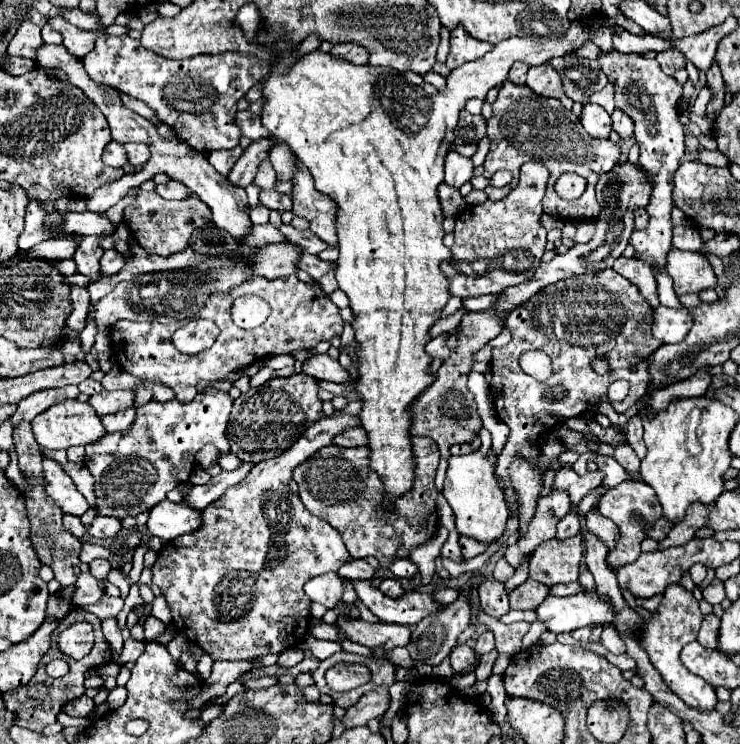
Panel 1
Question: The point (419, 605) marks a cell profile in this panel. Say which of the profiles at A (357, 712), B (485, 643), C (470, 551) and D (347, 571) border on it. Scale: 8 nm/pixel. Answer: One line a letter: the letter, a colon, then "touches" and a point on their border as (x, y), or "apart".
A: apart
B: apart
C: apart
D: touches (360, 580)

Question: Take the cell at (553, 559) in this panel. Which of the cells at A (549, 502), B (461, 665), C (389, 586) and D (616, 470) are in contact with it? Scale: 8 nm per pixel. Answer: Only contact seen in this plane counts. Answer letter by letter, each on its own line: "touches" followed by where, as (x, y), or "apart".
A: touches (540, 544)
B: apart
C: apart
D: apart

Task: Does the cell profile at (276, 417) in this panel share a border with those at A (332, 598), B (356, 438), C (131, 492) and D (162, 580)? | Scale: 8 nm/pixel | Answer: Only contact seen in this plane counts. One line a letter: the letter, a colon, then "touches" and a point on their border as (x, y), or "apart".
A: apart
B: apart
C: touches (226, 427)
D: touches (289, 445)

